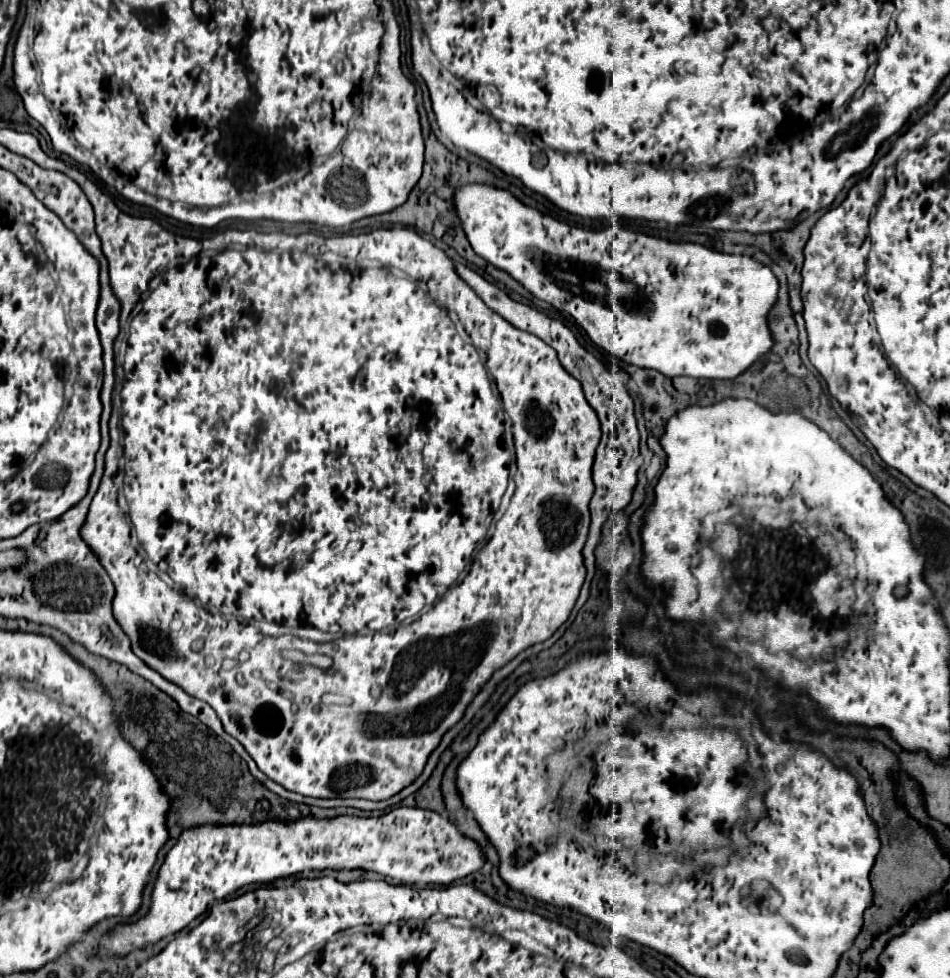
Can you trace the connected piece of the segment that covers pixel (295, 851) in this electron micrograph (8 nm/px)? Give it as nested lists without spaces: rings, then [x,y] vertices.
[[[397,807],[383,815],[386,811],[377,811],[377,819],[343,815],[337,819],[319,821],[315,817],[301,817],[289,825],[281,821],[265,821],[261,825],[245,827],[193,827],[193,831],[183,831],[177,845],[167,853],[159,871],[149,915],[133,925],[117,925],[105,939],[101,939],[99,955],[125,955],[137,947],[155,943],[165,935],[175,935],[201,913],[205,913],[213,901],[223,899],[235,889],[249,883],[269,883],[307,869],[369,869],[389,875],[405,885],[449,885],[479,871],[485,865],[481,847],[473,839],[465,837],[447,817],[417,807]]]

